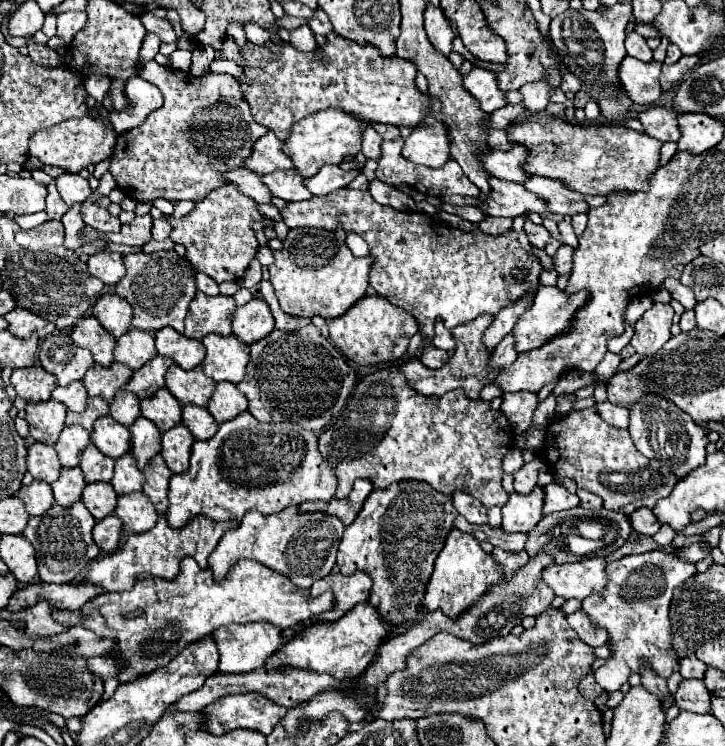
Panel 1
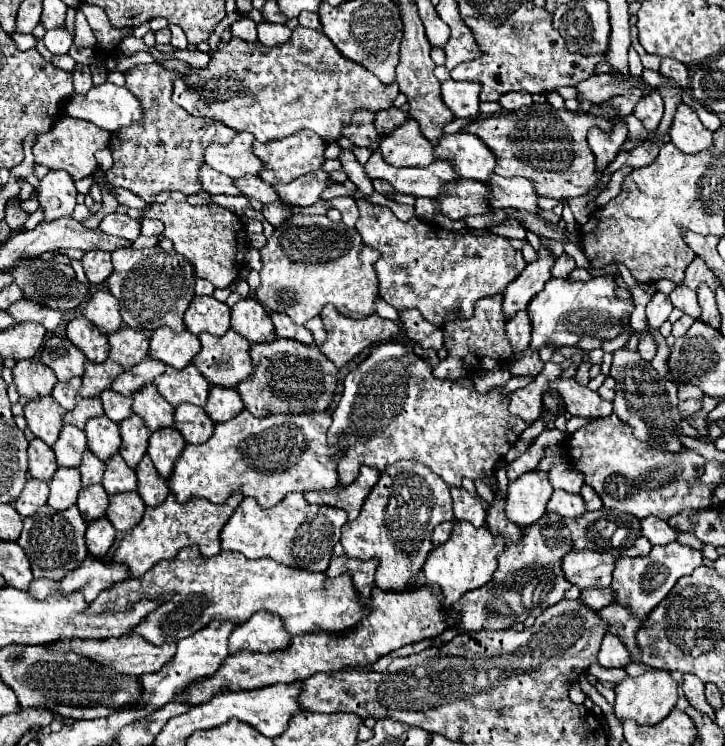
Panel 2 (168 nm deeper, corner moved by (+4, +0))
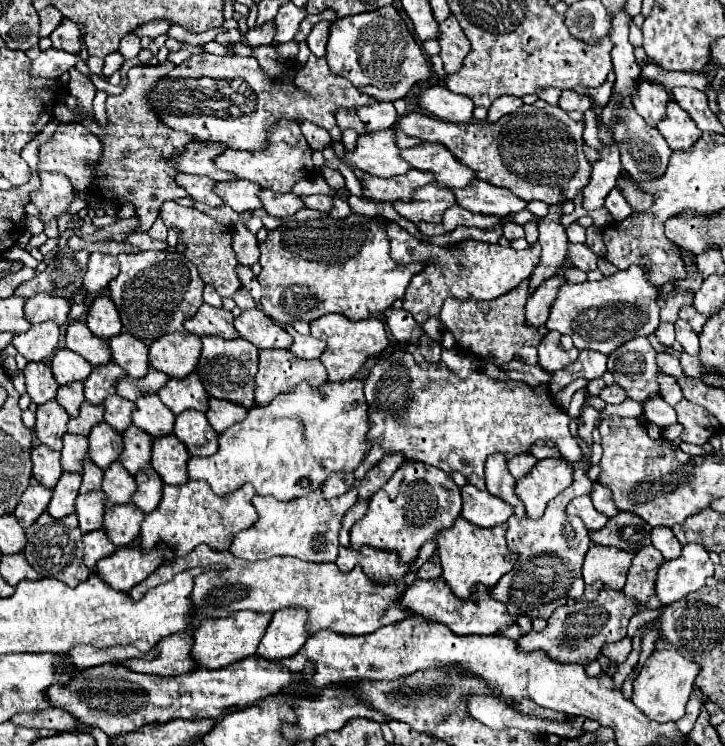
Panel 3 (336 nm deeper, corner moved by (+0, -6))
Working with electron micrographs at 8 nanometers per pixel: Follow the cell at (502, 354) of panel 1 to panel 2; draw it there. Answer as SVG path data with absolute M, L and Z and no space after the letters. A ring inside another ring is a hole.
M521 311L511 321L507 321L505 331L507 331L507 339L511 343L513 353L517 355L517 353L525 351L531 341L531 321L529 321L527 311Z

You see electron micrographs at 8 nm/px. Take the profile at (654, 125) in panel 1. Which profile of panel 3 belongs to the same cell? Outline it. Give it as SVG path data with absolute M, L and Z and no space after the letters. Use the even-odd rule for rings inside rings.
M641 77L637 85L637 93L633 95L633 107L635 111L647 121L647 125L655 127L663 115L665 115L665 105L669 101L669 93L665 91L663 85L651 83L645 77Z

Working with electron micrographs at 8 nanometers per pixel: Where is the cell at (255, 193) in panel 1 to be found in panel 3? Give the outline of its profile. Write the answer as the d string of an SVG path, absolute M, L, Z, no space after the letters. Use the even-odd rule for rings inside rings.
M177 173L175 181L179 183L179 187L183 187L189 197L193 197L199 203L205 203L209 207L219 207L223 205L223 201L213 193L213 185L215 181L207 179L207 177L199 177L199 175L185 175L185 173Z

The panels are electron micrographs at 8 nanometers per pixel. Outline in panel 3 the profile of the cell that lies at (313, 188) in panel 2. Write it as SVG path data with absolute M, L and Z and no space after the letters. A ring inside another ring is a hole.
M261 189L259 199L261 199L263 209L267 211L267 215L279 217L279 219L291 217L293 213L297 213L303 207L301 197L297 197L293 193L275 193L275 191Z

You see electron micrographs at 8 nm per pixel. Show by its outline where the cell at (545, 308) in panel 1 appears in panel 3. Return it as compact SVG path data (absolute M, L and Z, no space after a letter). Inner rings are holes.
M639 265L617 271L595 283L565 283L551 307L547 329L569 335L577 349L595 349L609 355L623 343L657 331L657 291L659 289L649 283L647 273Z

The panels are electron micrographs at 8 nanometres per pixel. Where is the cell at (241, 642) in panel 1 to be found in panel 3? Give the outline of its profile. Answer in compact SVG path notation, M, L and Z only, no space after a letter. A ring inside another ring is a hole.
M289 607L287 611L277 611L273 621L263 635L257 655L265 659L285 659L295 655L303 643L309 639L307 635L307 611Z

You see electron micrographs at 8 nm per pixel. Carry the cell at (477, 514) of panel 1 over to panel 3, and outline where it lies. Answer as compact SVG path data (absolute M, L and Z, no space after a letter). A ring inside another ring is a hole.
M473 485L461 487L463 495L463 511L461 515L477 527L495 527L503 525L511 515L511 505L503 503L503 499L493 499L489 491L479 491Z

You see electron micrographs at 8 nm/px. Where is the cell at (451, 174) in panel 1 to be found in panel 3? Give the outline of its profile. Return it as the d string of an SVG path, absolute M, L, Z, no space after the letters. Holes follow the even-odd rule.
M411 169L405 175L399 177L389 177L389 179L381 179L375 175L363 175L361 179L363 183L363 195L365 199L373 199L373 201L397 201L397 199L411 199L411 195L427 185L433 183L433 175L425 173L425 171L417 171Z

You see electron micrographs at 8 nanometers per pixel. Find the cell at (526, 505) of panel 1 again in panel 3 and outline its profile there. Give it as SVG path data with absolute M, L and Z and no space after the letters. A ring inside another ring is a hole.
M561 457L539 459L531 473L515 483L515 493L523 501L531 519L539 519L551 499L573 483L573 469Z

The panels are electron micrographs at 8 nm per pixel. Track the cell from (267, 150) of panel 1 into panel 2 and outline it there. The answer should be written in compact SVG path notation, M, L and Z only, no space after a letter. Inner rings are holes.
M239 133L229 145L209 145L205 149L205 163L215 171L239 179L243 175L257 175L265 165L251 153L251 133Z

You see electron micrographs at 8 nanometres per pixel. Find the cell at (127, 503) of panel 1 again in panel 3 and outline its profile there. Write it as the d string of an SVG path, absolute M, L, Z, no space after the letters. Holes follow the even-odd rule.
M131 503L117 505L105 509L105 523L103 531L107 533L109 541L117 547L129 545L137 539L143 523L143 513L135 509Z

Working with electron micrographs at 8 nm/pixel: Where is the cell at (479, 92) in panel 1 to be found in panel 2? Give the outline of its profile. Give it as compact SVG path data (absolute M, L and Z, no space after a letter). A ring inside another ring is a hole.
M447 79L441 83L441 97L455 117L475 117L479 115L479 83Z

